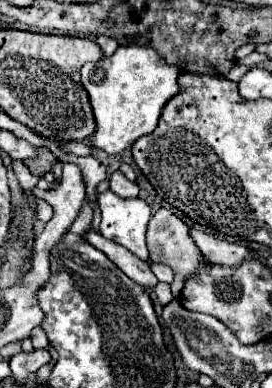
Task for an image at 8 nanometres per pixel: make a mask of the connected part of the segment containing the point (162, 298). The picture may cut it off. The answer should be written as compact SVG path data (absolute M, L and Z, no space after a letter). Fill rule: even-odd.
M159 282L154 288L160 304L164 307L173 299L170 285L167 283Z

